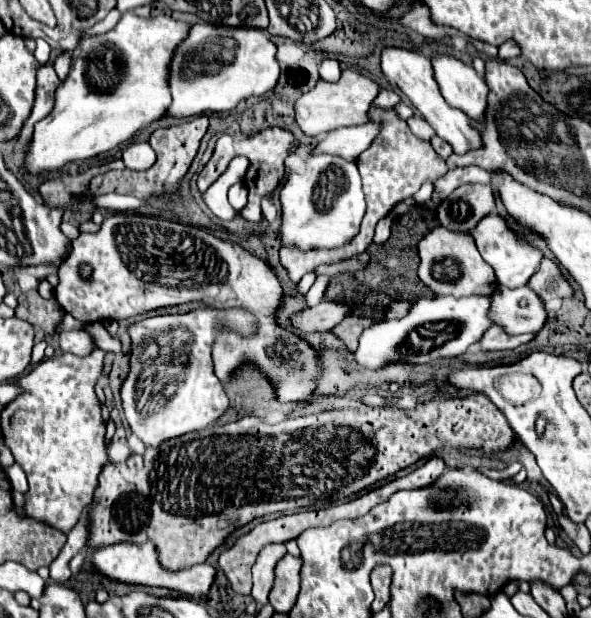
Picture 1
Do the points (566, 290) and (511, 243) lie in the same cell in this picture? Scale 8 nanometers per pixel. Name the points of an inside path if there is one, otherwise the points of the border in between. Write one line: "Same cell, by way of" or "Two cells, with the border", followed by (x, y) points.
Two cells, with the border (528, 284), (528, 282), (531, 280), (531, 277), (537, 272), (537, 269), (539, 268), (539, 265), (541, 264), (541, 261), (544, 258)

